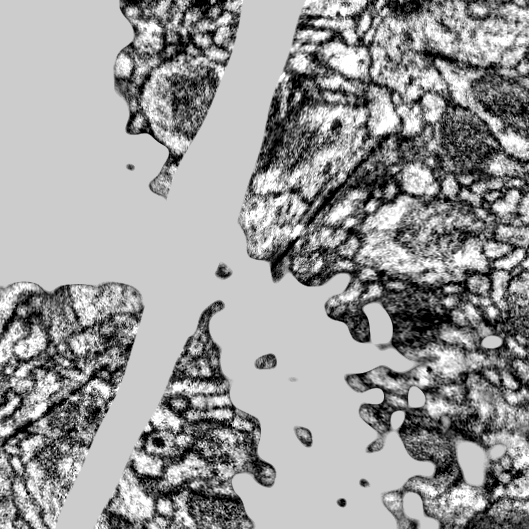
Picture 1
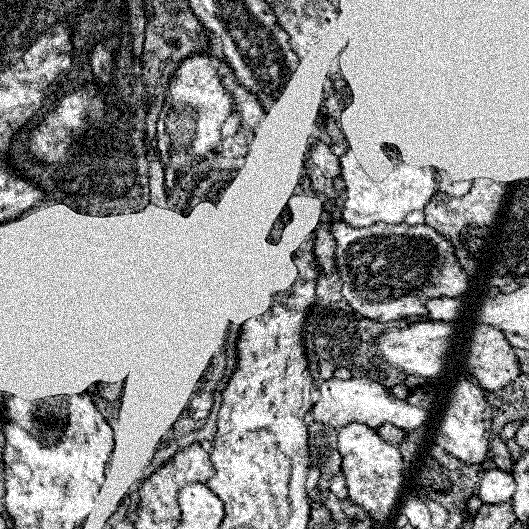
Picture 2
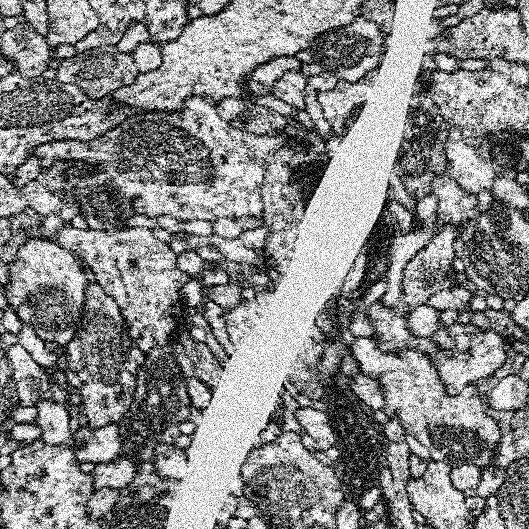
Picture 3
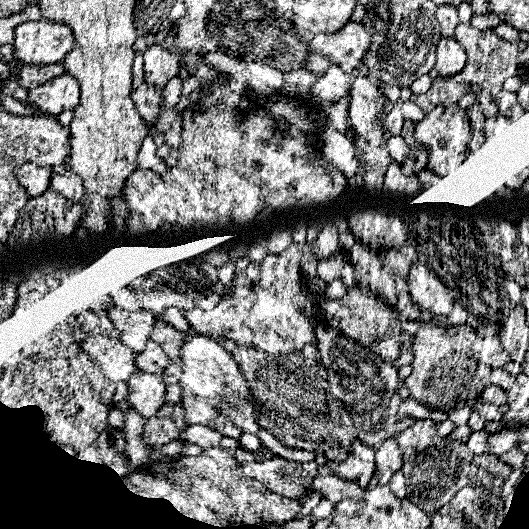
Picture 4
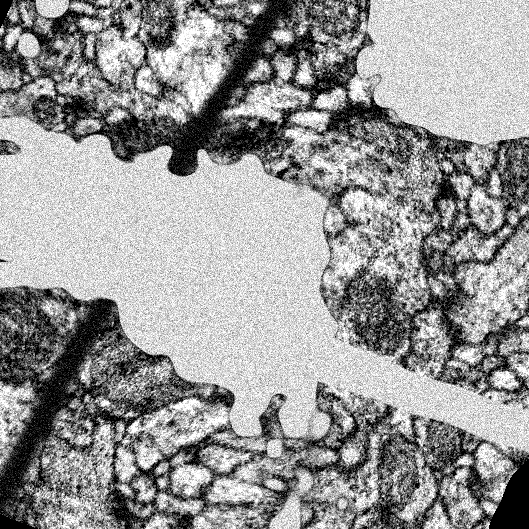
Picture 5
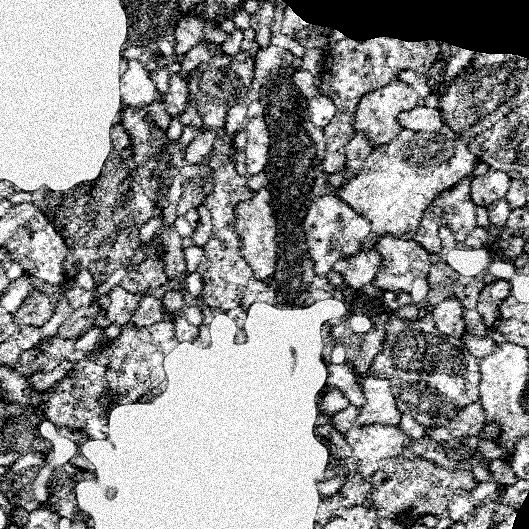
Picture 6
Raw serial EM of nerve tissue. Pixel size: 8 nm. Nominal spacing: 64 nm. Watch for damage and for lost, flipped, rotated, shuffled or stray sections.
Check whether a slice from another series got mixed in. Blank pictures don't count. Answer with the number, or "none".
2

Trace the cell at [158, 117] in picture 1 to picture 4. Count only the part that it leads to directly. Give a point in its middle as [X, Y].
[219, 398]

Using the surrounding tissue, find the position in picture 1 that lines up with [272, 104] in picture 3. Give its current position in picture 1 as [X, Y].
[46, 330]

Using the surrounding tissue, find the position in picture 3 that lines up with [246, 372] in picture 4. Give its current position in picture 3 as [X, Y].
[87, 297]

